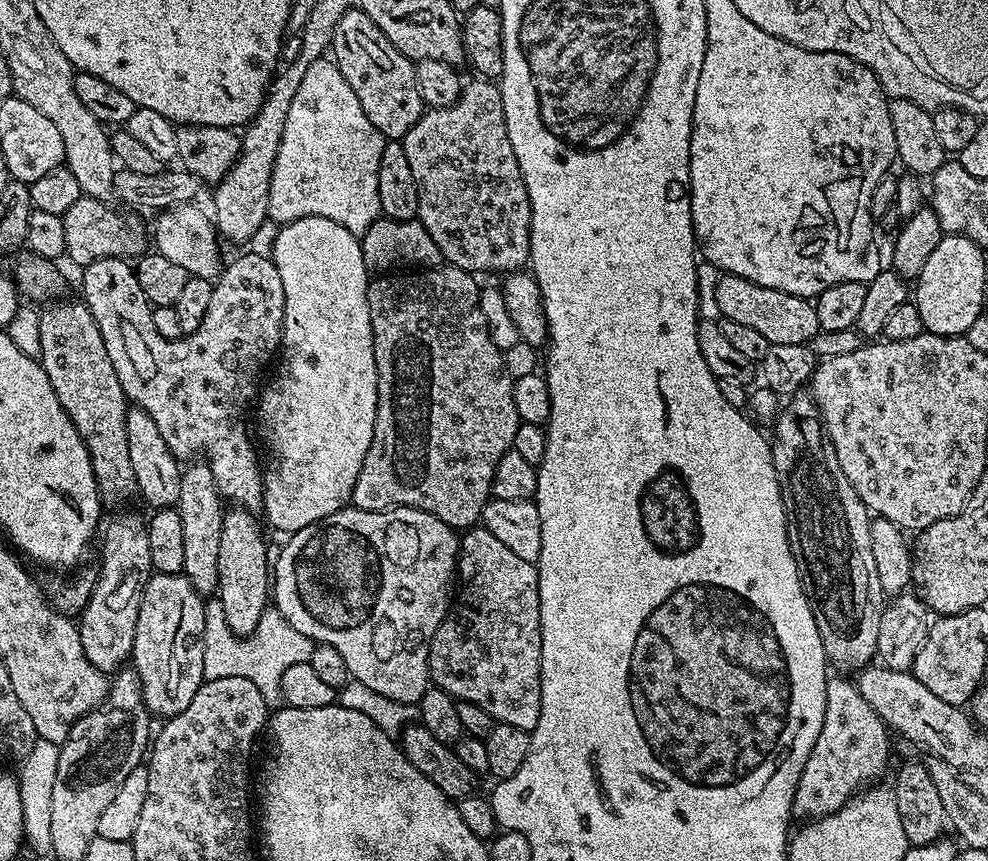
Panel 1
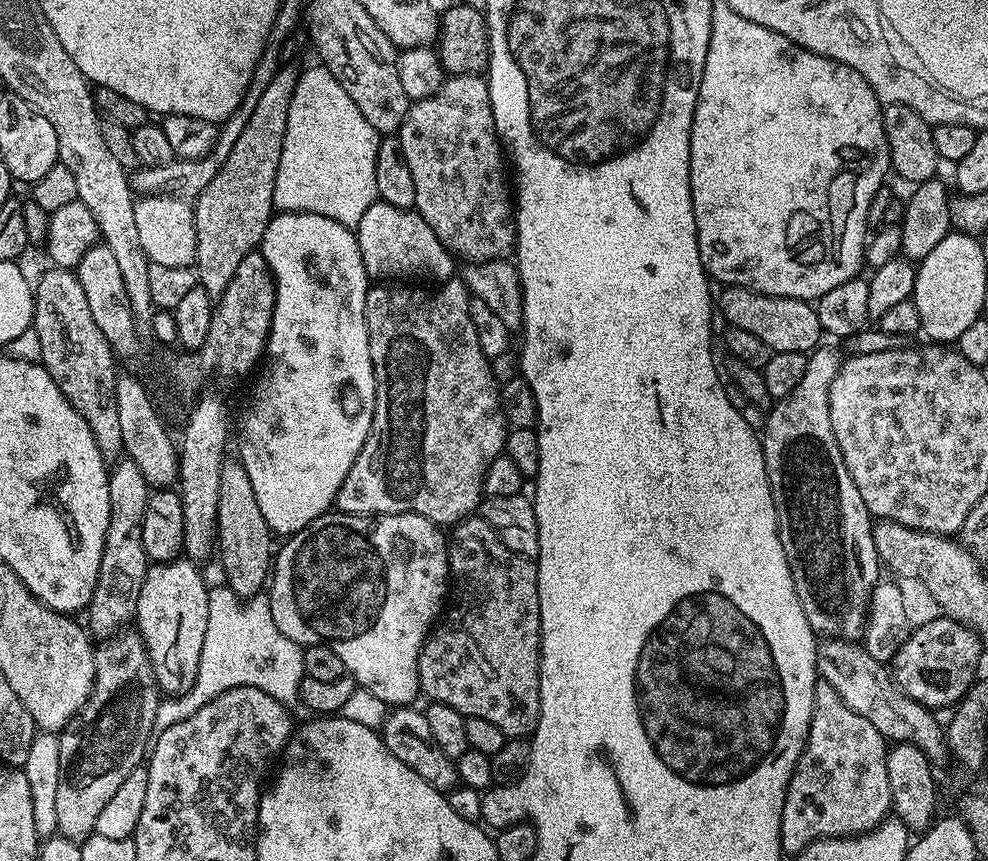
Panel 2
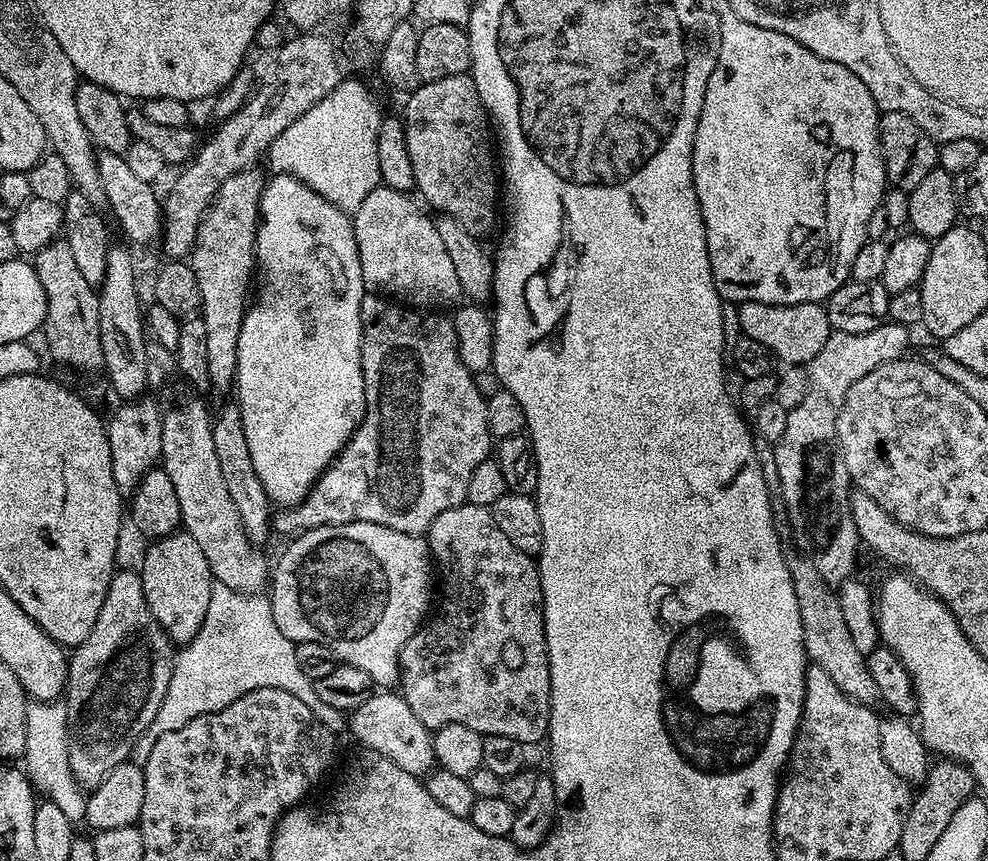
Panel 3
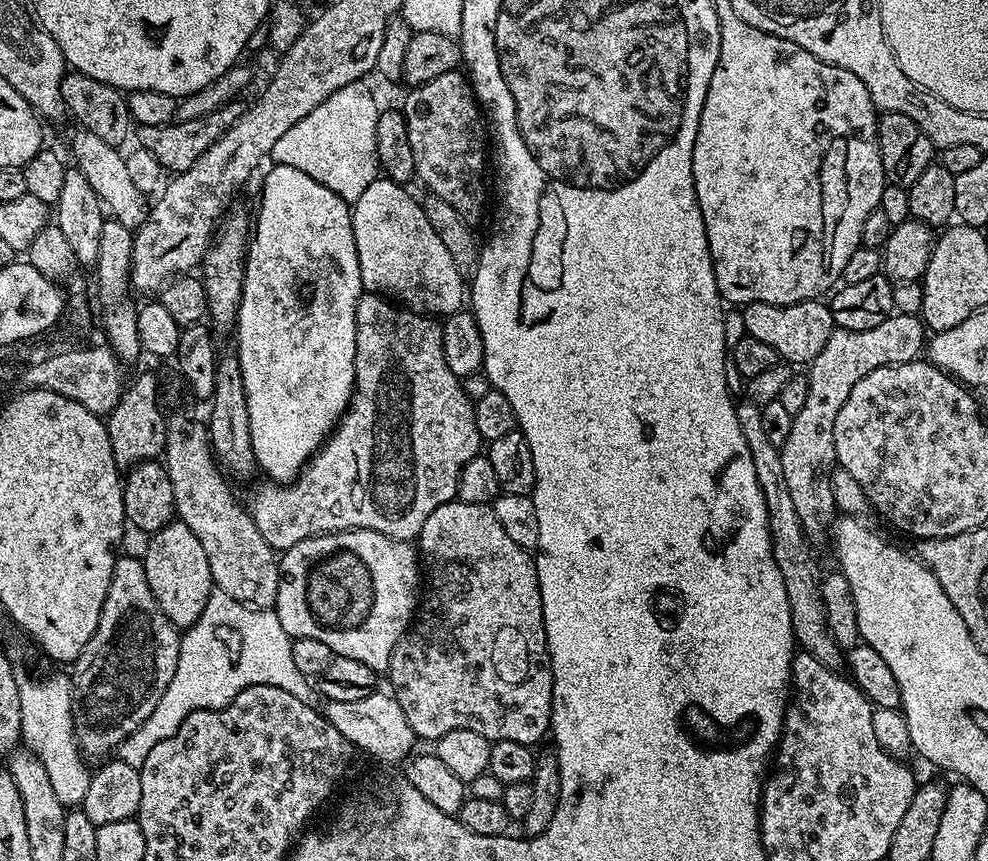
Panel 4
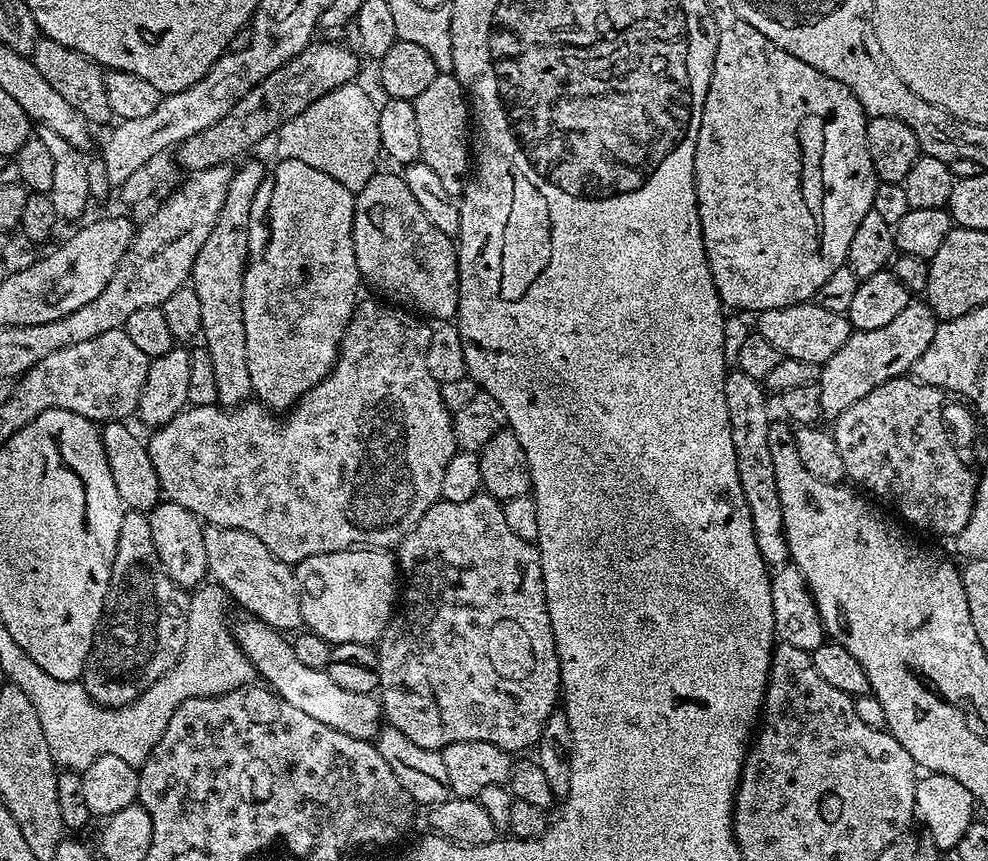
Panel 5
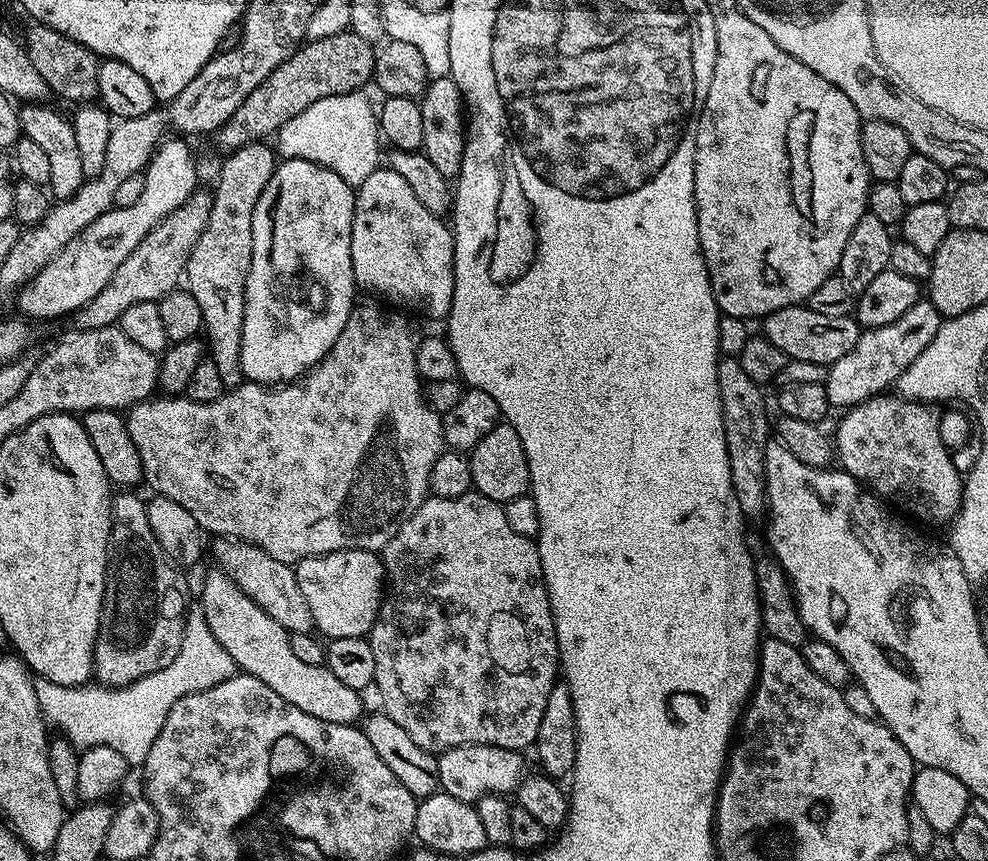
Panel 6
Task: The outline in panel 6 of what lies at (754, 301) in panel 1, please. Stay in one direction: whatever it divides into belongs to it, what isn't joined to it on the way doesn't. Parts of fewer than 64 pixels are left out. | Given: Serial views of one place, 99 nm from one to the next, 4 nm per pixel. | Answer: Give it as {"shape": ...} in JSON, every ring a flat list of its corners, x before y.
{"shape":[[795,304,782,310,774,310,769,316,763,317,762,324,764,324,763,336,770,342,774,342,774,346,778,346,778,350,782,350,789,361,801,360,827,366,830,366,838,358,842,358,842,354,850,354,850,350,854,350,862,331,861,325,851,315,818,314,818,310,810,310,804,304]]}

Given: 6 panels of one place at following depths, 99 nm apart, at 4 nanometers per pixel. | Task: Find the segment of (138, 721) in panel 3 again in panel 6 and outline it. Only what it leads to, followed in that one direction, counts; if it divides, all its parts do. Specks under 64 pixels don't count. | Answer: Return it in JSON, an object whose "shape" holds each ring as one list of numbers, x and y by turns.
{"shape":[[124,490,112,497,112,533,108,539,104,605,100,611,100,633,96,635,92,659,95,679,105,688,125,688,158,670,166,670,166,666,170,666,170,662,178,658,184,637,186,603,184,604,178,589,164,589,156,581,156,567,159,566,164,551,154,530,150,530,150,522,146,518,147,503,143,499,140,501,134,493,132,490]]}

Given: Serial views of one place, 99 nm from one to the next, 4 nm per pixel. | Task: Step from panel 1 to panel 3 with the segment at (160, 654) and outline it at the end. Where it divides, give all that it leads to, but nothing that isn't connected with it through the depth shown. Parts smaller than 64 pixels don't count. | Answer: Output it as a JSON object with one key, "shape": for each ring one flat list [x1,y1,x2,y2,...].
{"shape":[[183,530,165,536,162,540,149,543,147,547,148,549,144,552,144,561,141,562,140,568,138,567,138,575,142,582,142,590,150,614,160,623,160,628,173,645,188,645,198,634,210,606,210,594,212,593,214,577,210,566,206,562,206,554,202,554,198,542,194,542,194,538]]}

